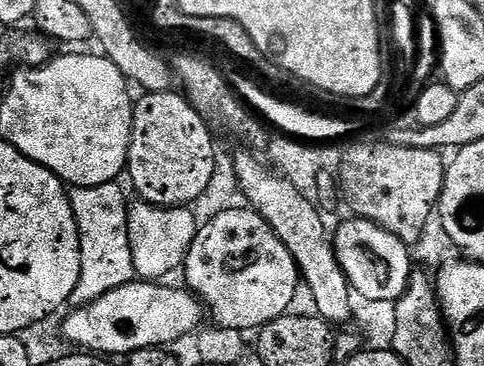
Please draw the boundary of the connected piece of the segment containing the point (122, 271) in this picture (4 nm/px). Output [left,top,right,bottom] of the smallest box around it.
[69,181,134,307]

